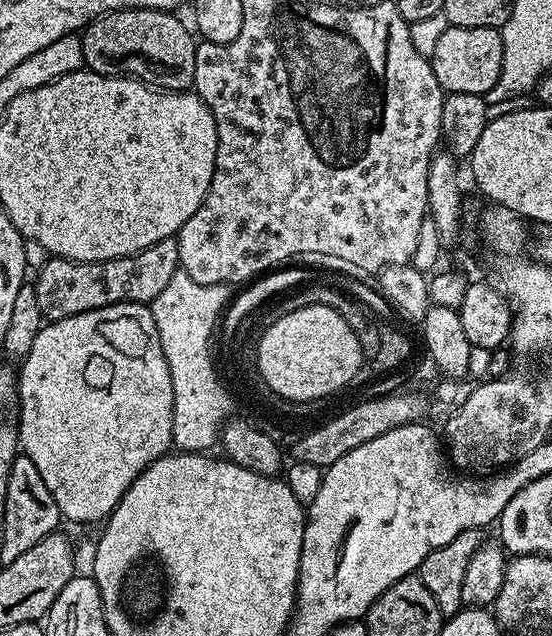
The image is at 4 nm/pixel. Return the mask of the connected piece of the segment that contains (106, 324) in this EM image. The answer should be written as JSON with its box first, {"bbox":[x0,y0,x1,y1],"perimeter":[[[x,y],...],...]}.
{"bbox":[17,303,173,524],"perimeter":[[[114,303],[101,309],[77,313],[73,317],[44,322],[37,337],[33,337],[33,345],[21,360],[21,366],[17,371],[17,426],[22,454],[27,455],[29,461],[33,461],[33,465],[37,465],[41,481],[45,481],[49,493],[53,493],[53,501],[57,501],[60,516],[64,520],[72,519],[75,523],[98,524],[106,520],[129,489],[129,485],[133,485],[136,477],[150,463],[168,454],[173,447],[173,381],[169,377],[169,365],[161,349],[161,339],[157,337],[157,325],[153,321],[150,306],[146,303]]]}

